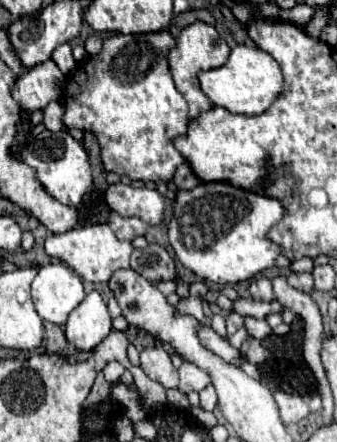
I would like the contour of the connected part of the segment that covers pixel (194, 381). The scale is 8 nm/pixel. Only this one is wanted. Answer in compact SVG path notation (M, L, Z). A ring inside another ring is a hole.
M183 363L179 367L179 377L181 377L179 391L183 391L183 393L201 391L201 389L205 389L211 383L209 373L205 373L201 367L197 367L193 363Z

